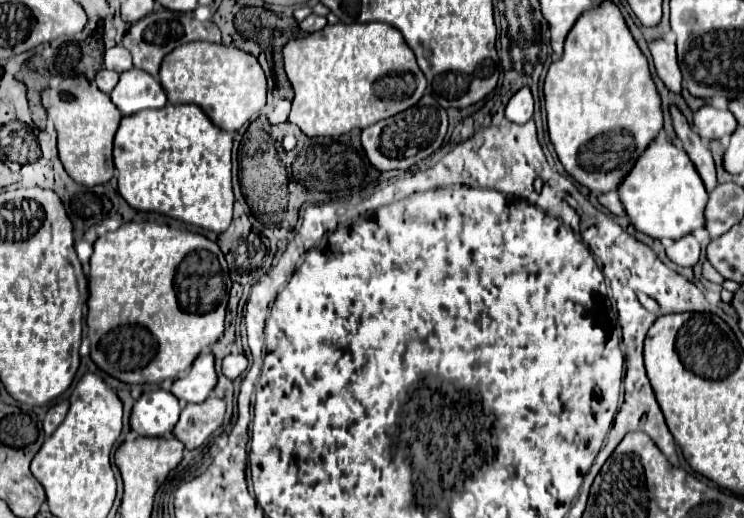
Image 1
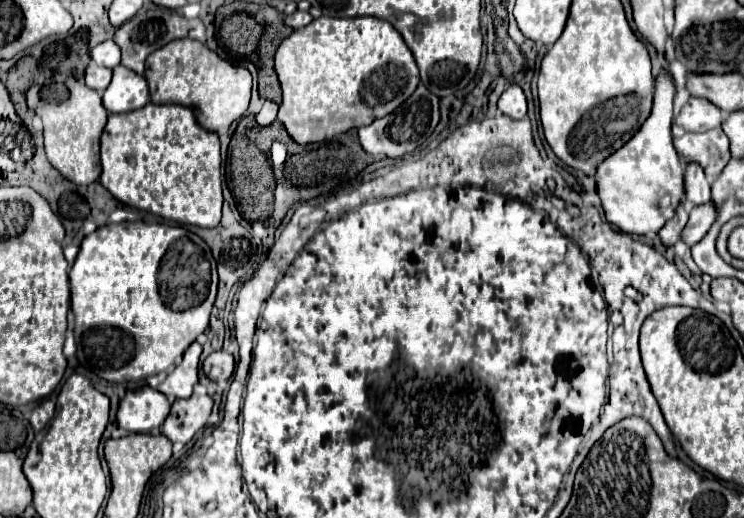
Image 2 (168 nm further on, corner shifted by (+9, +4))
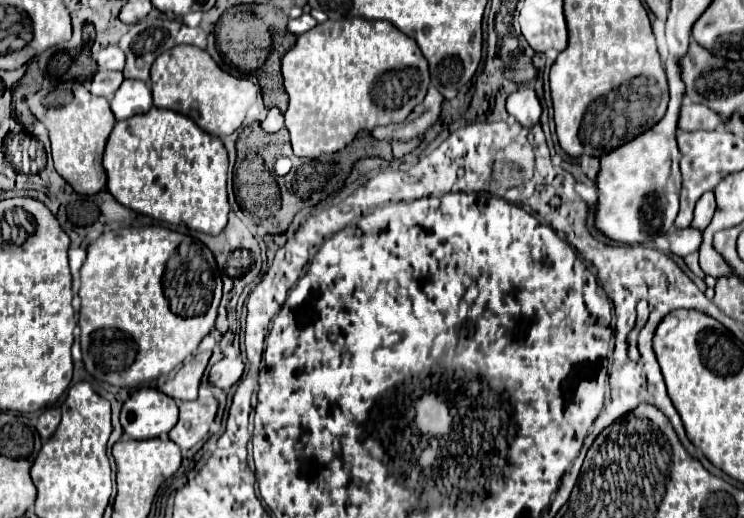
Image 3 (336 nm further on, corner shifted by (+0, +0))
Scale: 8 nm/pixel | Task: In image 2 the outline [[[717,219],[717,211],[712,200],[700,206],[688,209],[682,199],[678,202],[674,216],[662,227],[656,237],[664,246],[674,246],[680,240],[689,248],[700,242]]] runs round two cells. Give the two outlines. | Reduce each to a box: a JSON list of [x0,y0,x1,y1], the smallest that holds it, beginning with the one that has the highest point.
[[656,199,689,246],[681,200,717,248]]

